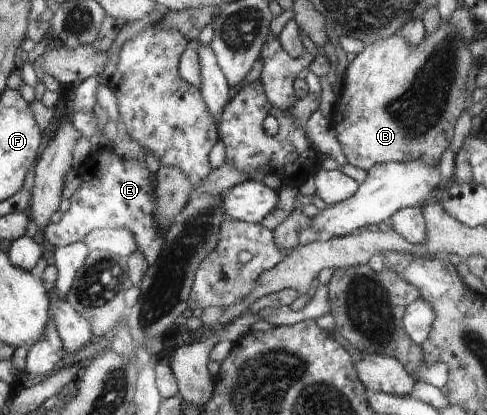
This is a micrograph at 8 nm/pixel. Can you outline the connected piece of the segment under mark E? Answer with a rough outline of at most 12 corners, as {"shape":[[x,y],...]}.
{"shape":[[96,154],[49,249],[125,229],[148,266],[165,247],[154,175],[138,156]]}

